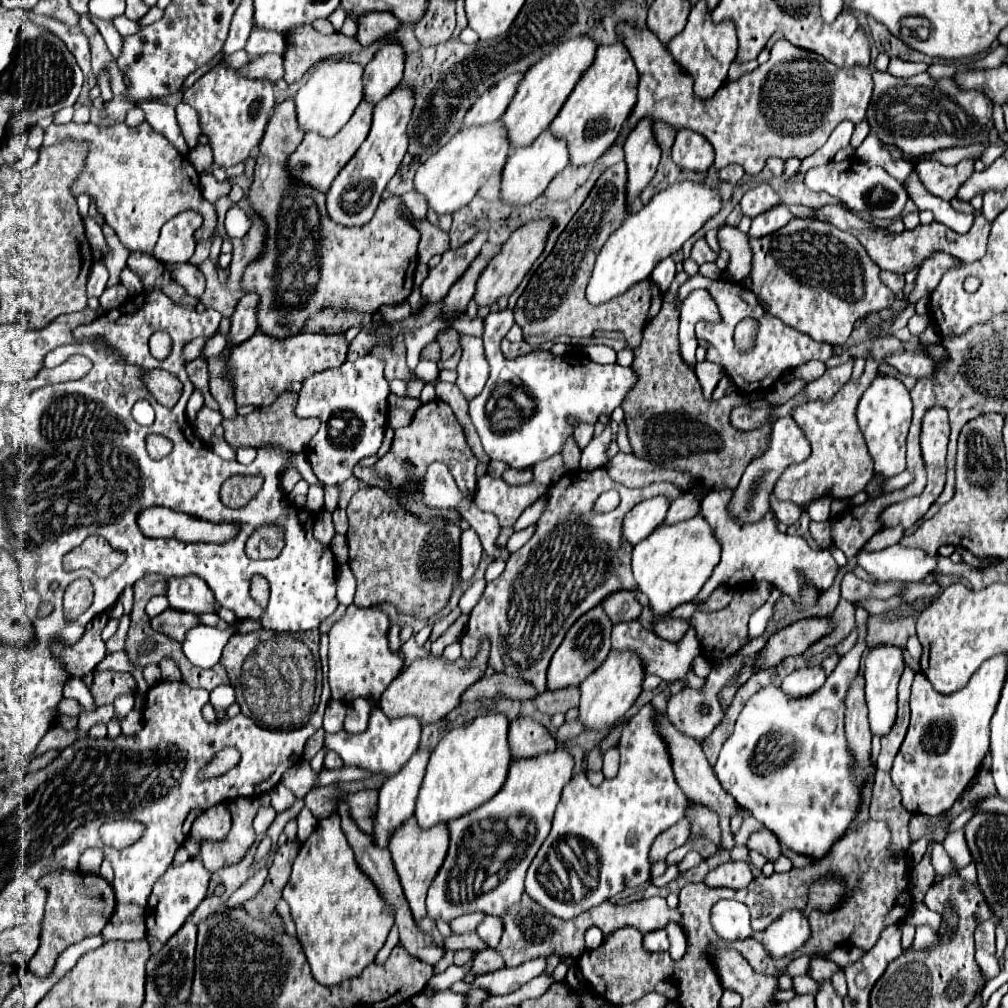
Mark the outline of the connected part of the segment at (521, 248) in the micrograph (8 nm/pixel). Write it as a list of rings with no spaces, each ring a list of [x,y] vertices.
[[[540,218],[540,222],[528,222],[526,226],[520,226],[518,230],[514,230],[510,234],[508,242],[504,242],[502,250],[488,262],[486,270],[478,278],[474,298],[476,298],[476,302],[480,306],[482,304],[490,306],[500,296],[508,296],[508,294],[512,294],[520,286],[524,276],[530,272],[532,264],[544,252],[544,246],[546,246],[546,240],[548,240],[548,230],[552,230],[552,218]]]

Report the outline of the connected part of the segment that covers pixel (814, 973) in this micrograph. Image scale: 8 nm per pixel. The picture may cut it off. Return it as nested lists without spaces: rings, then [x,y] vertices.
[[[812,958],[810,960],[810,968],[808,968],[808,976],[814,978],[816,982],[828,980],[836,970],[840,970],[834,962],[828,962],[824,958]]]

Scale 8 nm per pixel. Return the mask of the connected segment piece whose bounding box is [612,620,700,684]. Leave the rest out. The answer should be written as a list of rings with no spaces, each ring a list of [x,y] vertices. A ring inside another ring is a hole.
[[[632,620],[632,622],[614,624],[614,628],[612,628],[612,650],[632,650],[632,652],[640,654],[640,658],[646,662],[646,672],[660,676],[666,684],[674,684],[676,680],[686,684],[688,682],[686,674],[690,670],[690,662],[694,660],[694,656],[698,656],[700,644],[696,642],[696,634],[694,634],[692,628],[684,634],[684,638],[680,642],[672,644],[672,642],[658,638],[652,630],[644,628],[638,620]]]

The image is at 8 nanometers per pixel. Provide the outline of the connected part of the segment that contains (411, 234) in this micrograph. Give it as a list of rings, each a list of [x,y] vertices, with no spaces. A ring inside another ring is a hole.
[[[288,98],[276,108],[272,120],[266,126],[266,134],[260,142],[260,152],[254,168],[254,182],[248,194],[254,210],[268,224],[268,240],[266,240],[264,254],[256,262],[252,262],[244,272],[244,288],[246,292],[260,294],[262,298],[260,312],[258,312],[260,332],[274,338],[288,338],[292,334],[298,334],[306,318],[320,312],[324,304],[332,304],[336,308],[350,306],[364,314],[366,312],[374,314],[380,306],[386,306],[386,304],[394,306],[404,302],[412,292],[412,286],[414,286],[412,274],[418,264],[416,248],[418,248],[420,232],[412,224],[408,224],[404,218],[400,218],[400,210],[406,208],[400,196],[382,200],[368,224],[356,226],[356,228],[344,228],[332,222],[332,218],[328,218],[326,194],[314,190],[308,184],[288,186],[288,184],[294,184],[294,180],[288,174],[286,162],[290,154],[296,150],[296,146],[302,142],[302,138],[304,138],[304,132],[298,126],[294,102]],[[314,270],[318,270],[318,276],[316,276],[318,280],[308,280],[314,274]]]

